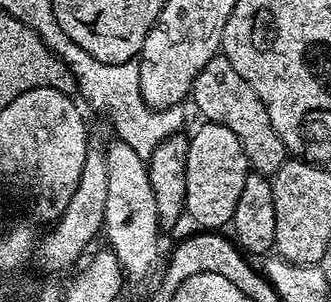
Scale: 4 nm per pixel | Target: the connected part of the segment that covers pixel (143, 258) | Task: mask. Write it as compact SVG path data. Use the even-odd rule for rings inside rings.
M119 140L104 147L107 164L107 212L103 238L106 238L108 249L119 260L126 275L145 274L157 258L157 230L159 219L155 194L149 180L149 168L146 159L135 152L135 148Z

